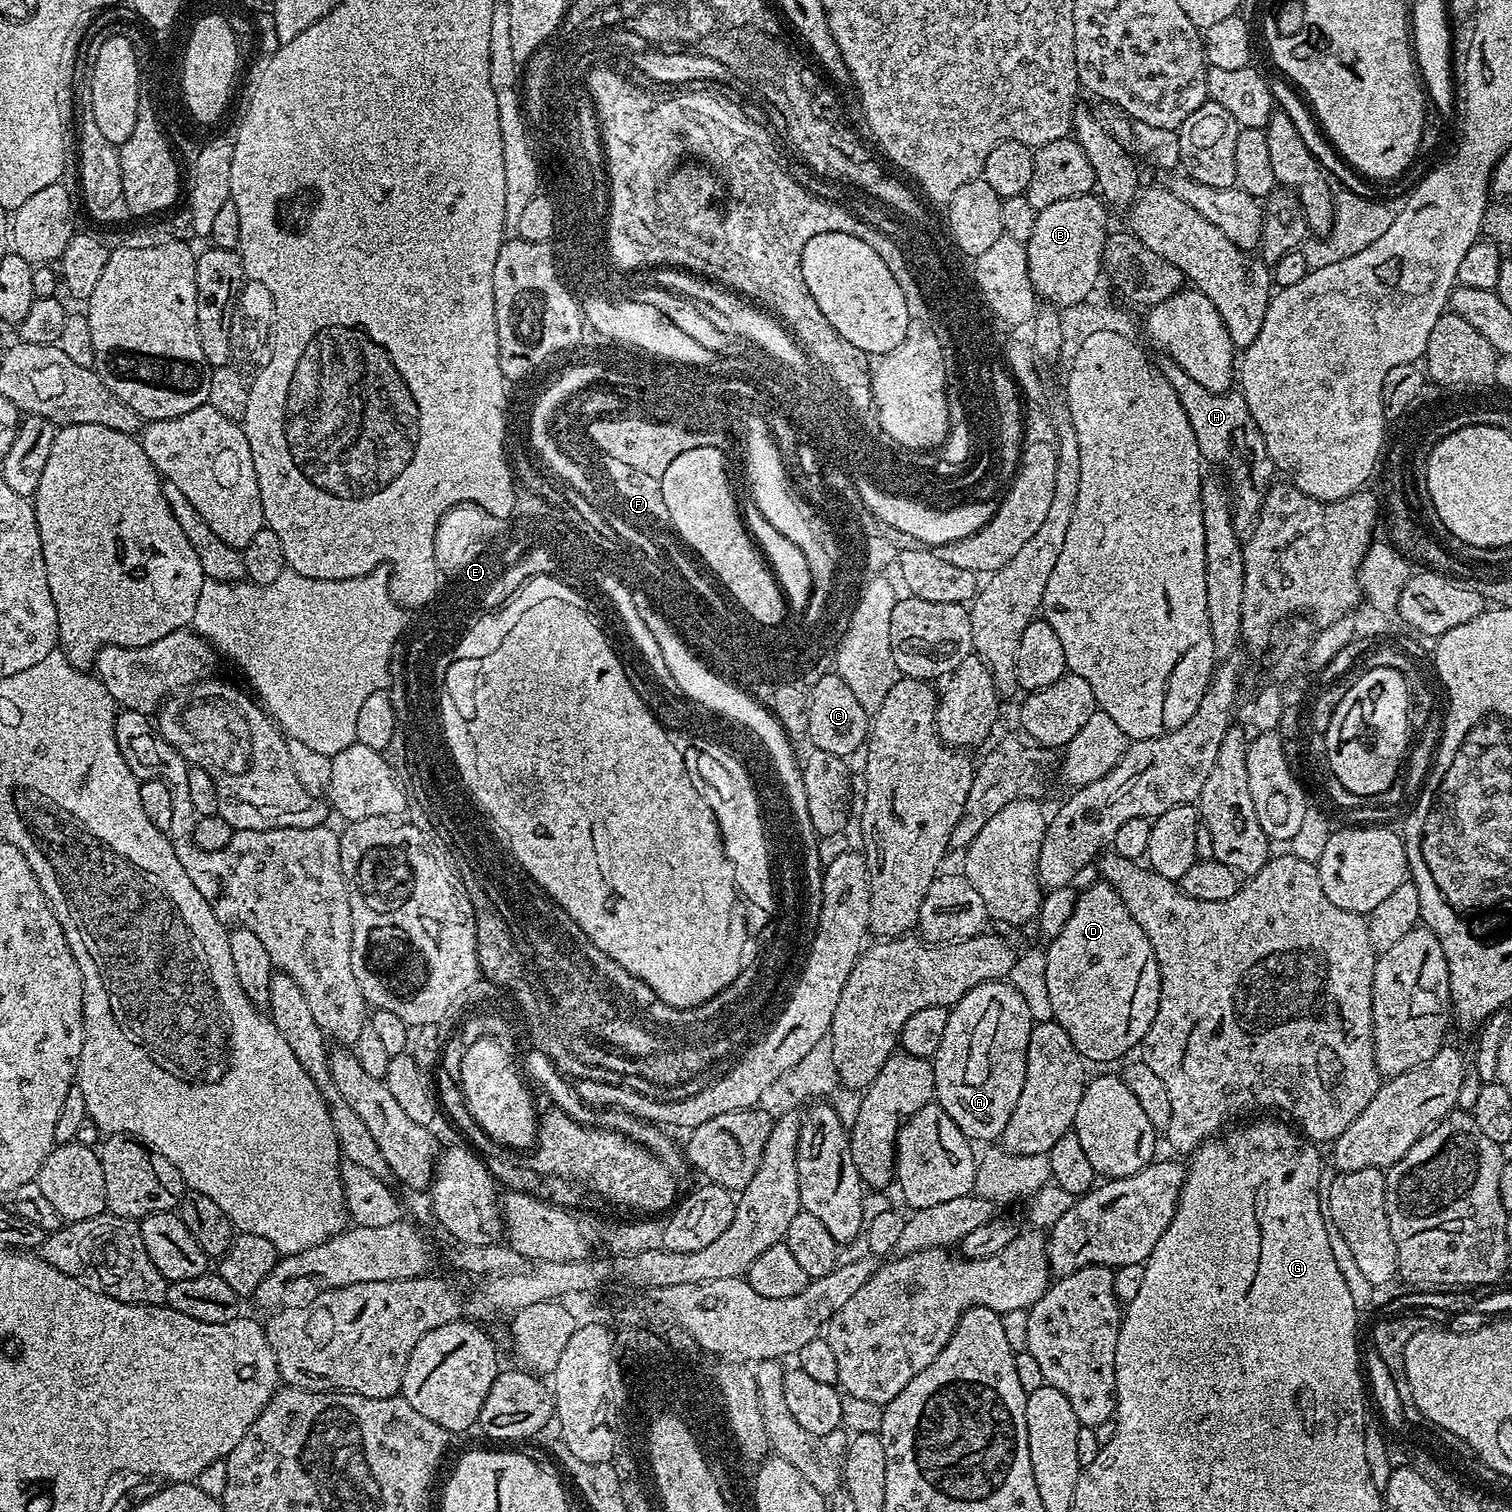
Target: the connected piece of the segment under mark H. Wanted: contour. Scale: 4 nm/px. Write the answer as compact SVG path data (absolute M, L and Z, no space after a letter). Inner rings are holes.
M1164 354L1159 358L1160 372L1166 378L1166 382L1174 386L1174 394L1178 394L1178 402L1182 402L1186 418L1190 418L1190 430L1194 430L1201 457L1207 463L1209 460L1212 464L1225 464L1228 467L1228 480L1232 483L1230 503L1234 509L1232 524L1237 533L1247 533L1256 523L1260 506L1264 501L1265 489L1273 483L1272 475L1277 475L1278 469L1268 456L1262 430L1258 430L1258 422L1254 422L1254 414L1250 414L1246 398L1238 390L1206 390L1206 386L1194 382L1194 378L1190 378L1190 374L1186 374L1186 370L1182 370L1182 366L1178 366L1178 362L1174 362L1172 356ZM1240 468L1244 468L1244 472L1240 472Z

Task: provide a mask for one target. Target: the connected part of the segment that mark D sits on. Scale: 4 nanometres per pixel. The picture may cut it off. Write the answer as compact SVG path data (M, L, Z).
M1095 882L1076 898L1074 914L1066 918L1066 926L1057 936L1047 941L1044 957L1046 958L1046 991L1050 994L1052 1019L1070 1034L1070 1042L1083 1056L1085 1061L1096 1064L1108 1064L1119 1056L1127 1054L1131 1048L1139 1049L1144 1042L1154 1014L1158 1014L1160 997L1160 971L1150 938L1134 922L1126 902L1109 884Z

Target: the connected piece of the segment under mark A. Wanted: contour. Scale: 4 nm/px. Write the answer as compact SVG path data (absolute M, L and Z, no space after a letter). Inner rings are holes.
M1007 979L987 980L974 986L957 1004L951 1005L946 1018L946 1030L942 1030L942 1042L938 1042L936 1055L931 1057L934 1070L935 1103L940 1105L973 1142L992 1142L1003 1137L1006 1126L1014 1114L1018 1094L1022 1094L1022 1082L1026 1082L1026 1054L1034 1021L1022 994Z

